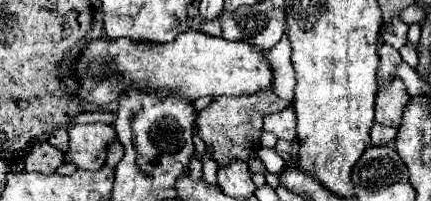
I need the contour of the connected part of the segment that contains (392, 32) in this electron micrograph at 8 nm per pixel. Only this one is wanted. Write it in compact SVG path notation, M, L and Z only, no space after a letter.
M395 16L395 18L387 24L387 28L385 28L385 32L383 32L383 42L389 44L389 46L393 46L393 48L401 48L401 46L405 46L407 30L409 30L409 26L407 26L399 16Z

